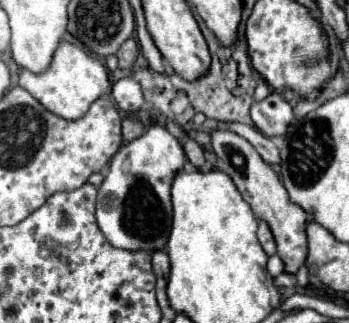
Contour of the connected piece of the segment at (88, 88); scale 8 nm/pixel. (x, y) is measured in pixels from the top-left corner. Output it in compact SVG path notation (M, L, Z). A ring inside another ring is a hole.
M60 42L48 70L44 70L40 74L32 74L30 70L22 70L18 84L24 90L28 90L46 110L54 112L56 116L60 116L64 120L82 118L94 100L98 100L100 96L110 92L108 68L94 54L74 46L70 42Z

